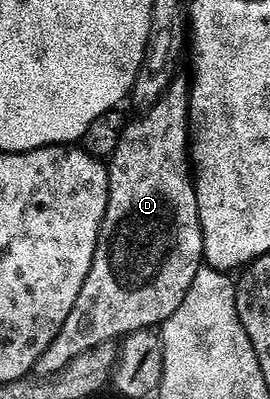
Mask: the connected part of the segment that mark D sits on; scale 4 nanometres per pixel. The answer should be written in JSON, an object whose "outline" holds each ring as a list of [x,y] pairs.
{"outline":[[[177,77],[169,86],[157,104],[145,110],[140,116],[141,119],[129,122],[128,128],[124,131],[122,141],[118,149],[112,155],[110,166],[108,167],[108,212],[104,218],[104,228],[100,230],[100,244],[94,257],[94,265],[86,277],[86,285],[66,321],[66,325],[58,333],[58,337],[53,341],[50,349],[46,351],[38,364],[38,371],[41,376],[51,377],[64,371],[73,363],[79,355],[94,349],[103,343],[112,343],[113,341],[123,340],[132,335],[135,331],[145,329],[156,329],[164,324],[174,314],[177,309],[186,301],[190,289],[194,285],[194,277],[198,277],[201,267],[205,266],[204,258],[204,229],[200,220],[199,197],[196,195],[196,184],[194,182],[194,167],[190,162],[190,120],[192,118],[192,96],[190,94],[189,80],[183,77]]]}

